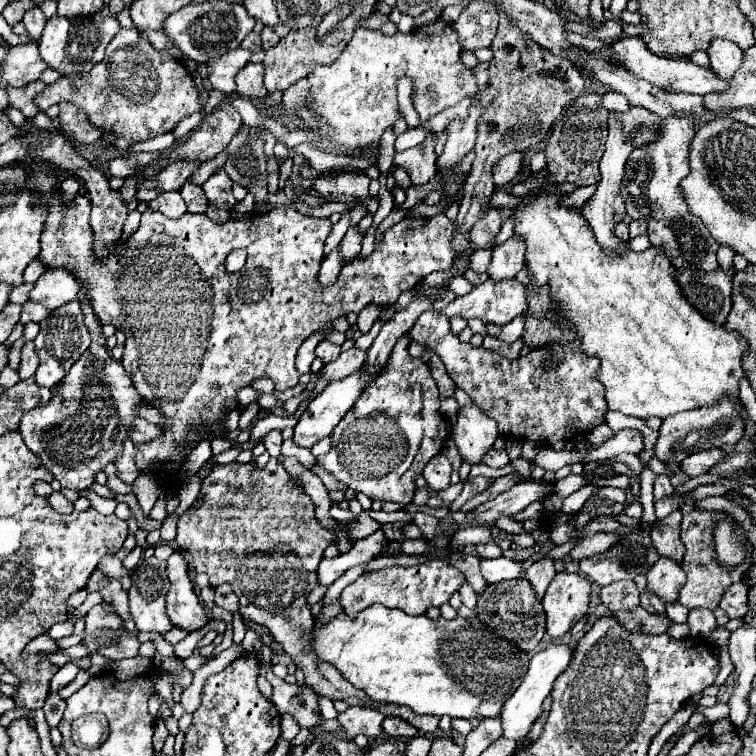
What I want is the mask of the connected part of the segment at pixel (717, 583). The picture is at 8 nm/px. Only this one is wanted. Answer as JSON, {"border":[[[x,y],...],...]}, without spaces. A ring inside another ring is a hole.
{"border":[[[693,509],[691,513],[683,515],[683,523],[681,523],[681,541],[685,543],[685,557],[683,557],[683,567],[687,573],[687,583],[683,585],[681,593],[679,593],[679,603],[685,605],[687,609],[697,609],[697,607],[705,607],[705,609],[717,609],[719,601],[725,593],[725,589],[733,583],[739,583],[743,579],[743,575],[751,569],[753,565],[753,549],[747,541],[743,541],[743,547],[747,547],[747,557],[741,565],[733,567],[733,571],[725,571],[725,567],[721,567],[721,563],[717,563],[717,553],[715,553],[715,545],[713,545],[713,533],[715,527],[723,521],[725,513],[719,511],[699,511]]]}

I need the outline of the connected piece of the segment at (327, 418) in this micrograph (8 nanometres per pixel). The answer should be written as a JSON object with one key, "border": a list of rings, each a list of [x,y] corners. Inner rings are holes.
{"border":[[[361,367],[359,371],[355,371],[353,375],[347,375],[345,379],[337,379],[331,381],[323,393],[319,393],[307,407],[307,411],[301,415],[297,427],[295,427],[295,435],[293,441],[299,447],[313,447],[317,441],[321,441],[323,437],[331,435],[335,425],[341,421],[341,417],[355,405],[355,401],[359,399],[359,395],[363,393],[363,389],[373,381],[373,377],[367,373],[365,367]]]}

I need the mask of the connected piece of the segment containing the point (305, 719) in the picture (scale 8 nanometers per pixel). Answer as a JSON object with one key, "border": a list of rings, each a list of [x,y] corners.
{"border":[[[271,671],[267,673],[267,681],[273,687],[271,701],[279,709],[279,713],[293,715],[297,719],[299,727],[307,727],[307,729],[321,723],[321,713],[317,707],[319,695],[311,687],[289,685],[283,679],[275,677]]]}

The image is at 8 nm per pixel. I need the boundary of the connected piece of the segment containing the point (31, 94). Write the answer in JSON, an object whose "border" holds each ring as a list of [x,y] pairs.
{"border":[[[33,81],[25,87],[7,87],[7,95],[9,95],[9,105],[19,109],[27,119],[29,117],[35,117],[39,113],[39,107],[33,103],[33,99],[45,89],[45,83],[43,81]]]}

